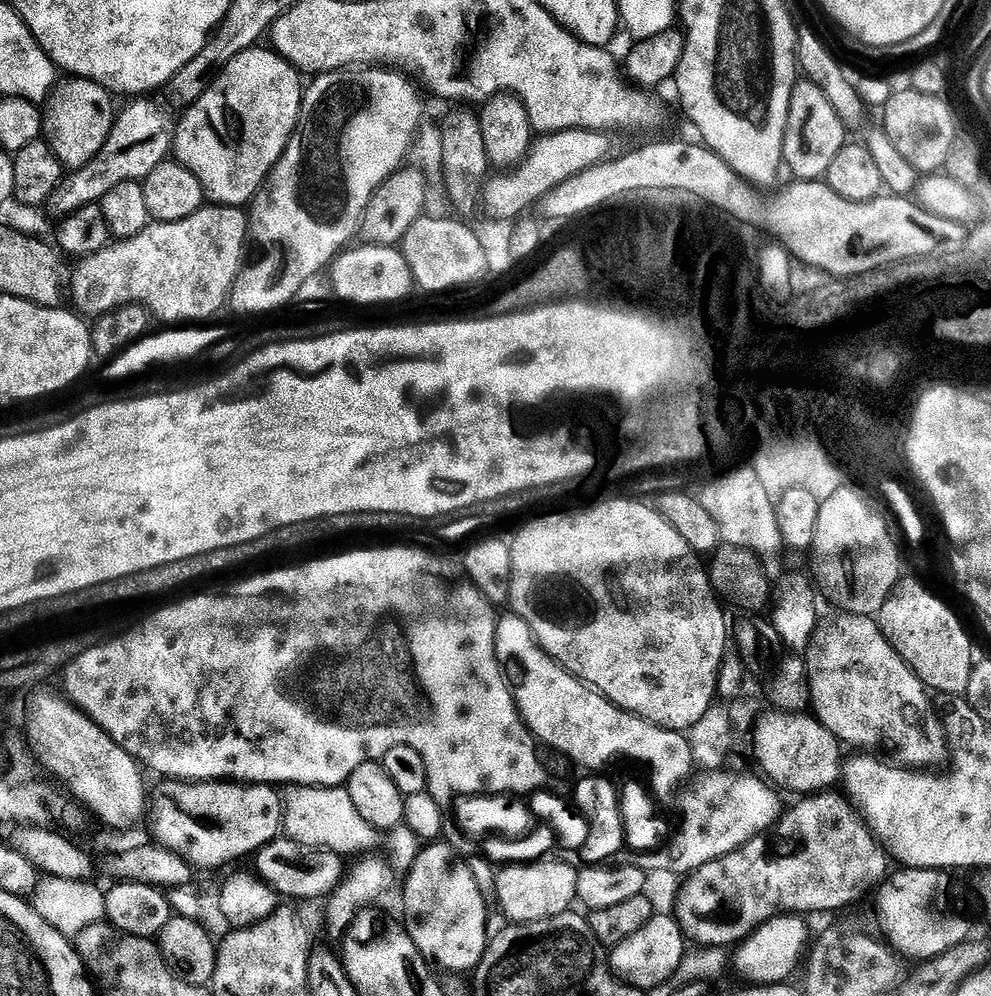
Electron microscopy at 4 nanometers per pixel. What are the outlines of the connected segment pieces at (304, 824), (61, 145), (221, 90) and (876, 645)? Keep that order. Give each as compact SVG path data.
M296 786L289 792L292 793L286 796L284 803L284 823L282 828L291 839L297 840L305 848L329 848L332 852L341 854L356 852L359 848L368 848L364 850L375 849L372 847L376 844L377 829L372 828L370 822L366 822L366 818L362 818L362 814L358 814L347 787L309 788L307 786Z
M64 78L52 89L42 112L42 132L65 169L75 170L89 164L102 150L114 123L113 93L94 80Z
M262 47L247 49L224 65L219 73L221 76L211 81L197 101L183 109L184 117L181 120L179 117L174 128L175 159L198 178L205 197L212 204L247 205L263 188L269 172L282 158L300 117L300 103L304 101L301 73L271 47Z
M849 612L843 615L837 622L818 626L804 658L812 687L810 708L813 715L845 745L857 744L860 747L857 749L887 754L897 765L932 766L928 764L938 763L944 756L946 728L943 723L932 720L936 712L928 697L929 689L911 665L896 652L873 617Z

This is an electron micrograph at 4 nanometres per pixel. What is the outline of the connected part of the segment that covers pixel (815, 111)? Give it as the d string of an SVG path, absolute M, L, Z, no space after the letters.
M804 78L794 86L790 114L783 144L783 163L790 168L797 181L818 180L825 177L837 152L846 142L846 129L824 91Z

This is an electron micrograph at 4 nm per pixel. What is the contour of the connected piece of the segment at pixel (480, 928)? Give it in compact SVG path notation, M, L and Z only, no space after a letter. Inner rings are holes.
M435 841L425 845L407 871L404 886L404 930L414 941L425 959L435 960L448 970L462 972L476 969L483 963L485 950L490 943L488 932L488 908L485 891L471 870L469 861L462 858L450 845Z

